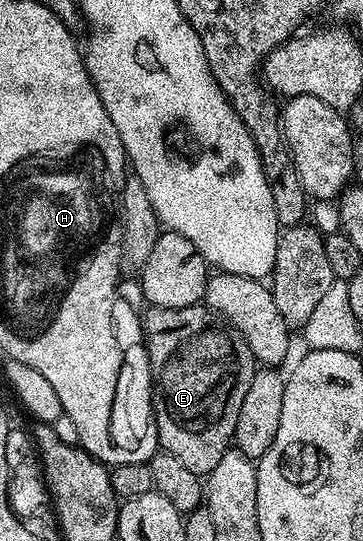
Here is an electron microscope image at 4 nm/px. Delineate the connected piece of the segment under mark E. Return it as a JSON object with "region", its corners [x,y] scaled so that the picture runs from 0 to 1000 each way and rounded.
{"region":[[[562,562],[515,569],[410,566],[402,575],[394,608],[421,689],[433,823],[452,837],[485,843],[526,872],[570,880],[634,830],[658,754],[669,754],[669,732],[680,732],[711,671],[691,643],[669,630],[645,630],[634,612]]]}

